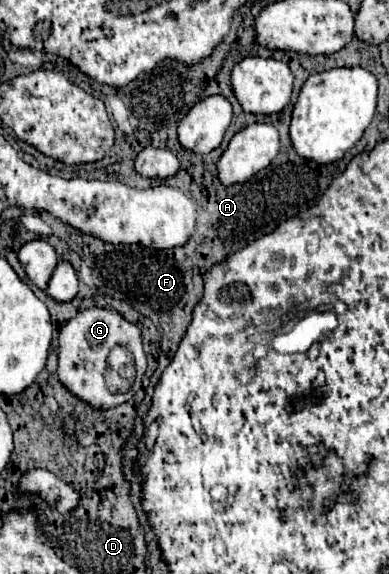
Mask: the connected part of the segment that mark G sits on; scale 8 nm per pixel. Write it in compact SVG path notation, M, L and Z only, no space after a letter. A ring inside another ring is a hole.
M90 308L82 310L78 316L74 316L58 334L58 378L64 388L68 388L76 398L88 400L88 404L96 410L108 410L118 404L124 404L132 398L132 394L140 388L140 380L146 372L146 354L142 350L142 338L140 330L126 322L118 312L104 310L104 308ZM114 346L126 346L136 362L138 374L136 384L124 392L124 394L112 394L108 392L104 384L104 368L106 368L106 356Z

